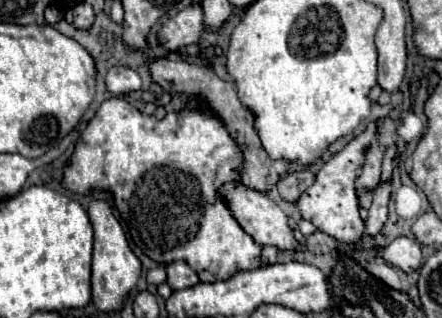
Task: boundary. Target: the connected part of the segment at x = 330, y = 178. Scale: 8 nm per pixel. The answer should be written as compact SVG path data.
M369 123L367 131L357 135L347 147L333 155L317 173L315 183L301 193L301 197L295 201L297 211L303 219L311 221L319 231L335 237L341 243L357 243L363 237L363 219L359 217L357 209L357 195L355 195L355 171L361 169L363 153L365 149L375 141L375 129L377 123Z

